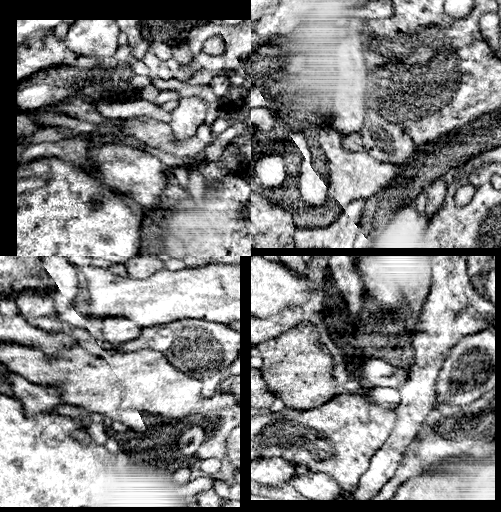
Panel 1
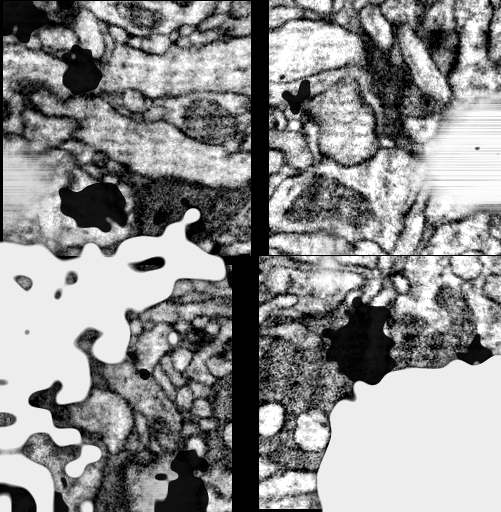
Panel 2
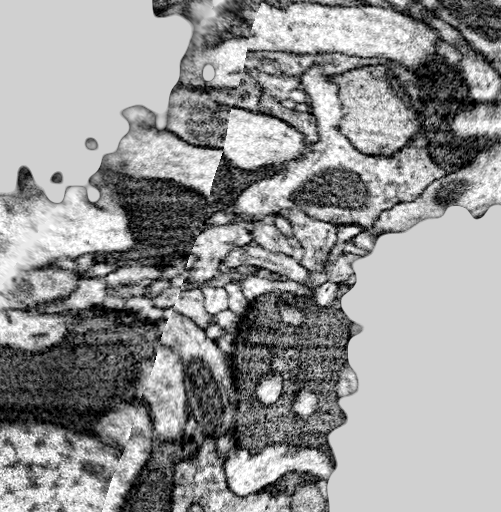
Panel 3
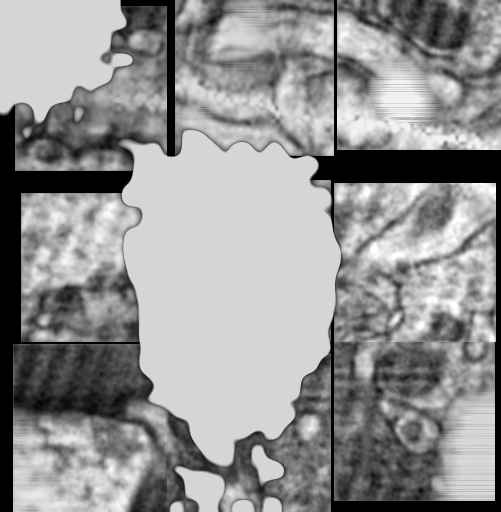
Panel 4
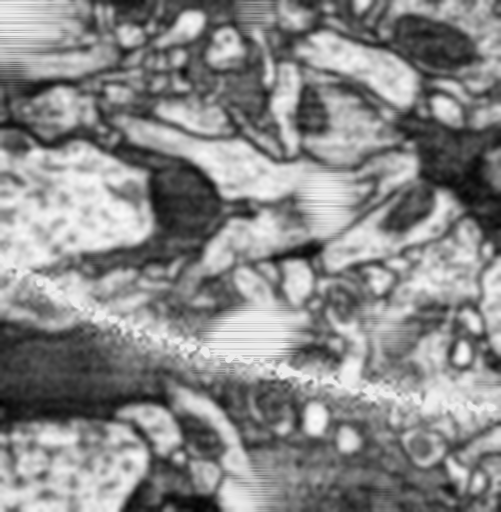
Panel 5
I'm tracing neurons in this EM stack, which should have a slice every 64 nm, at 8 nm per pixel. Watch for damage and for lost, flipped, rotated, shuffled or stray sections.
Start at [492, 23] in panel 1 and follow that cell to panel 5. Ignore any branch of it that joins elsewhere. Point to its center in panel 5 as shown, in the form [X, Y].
[468, 317]

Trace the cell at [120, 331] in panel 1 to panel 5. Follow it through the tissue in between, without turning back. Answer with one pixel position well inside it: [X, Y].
[117, 94]

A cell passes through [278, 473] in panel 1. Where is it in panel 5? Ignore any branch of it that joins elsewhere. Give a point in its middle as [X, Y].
[298, 276]

